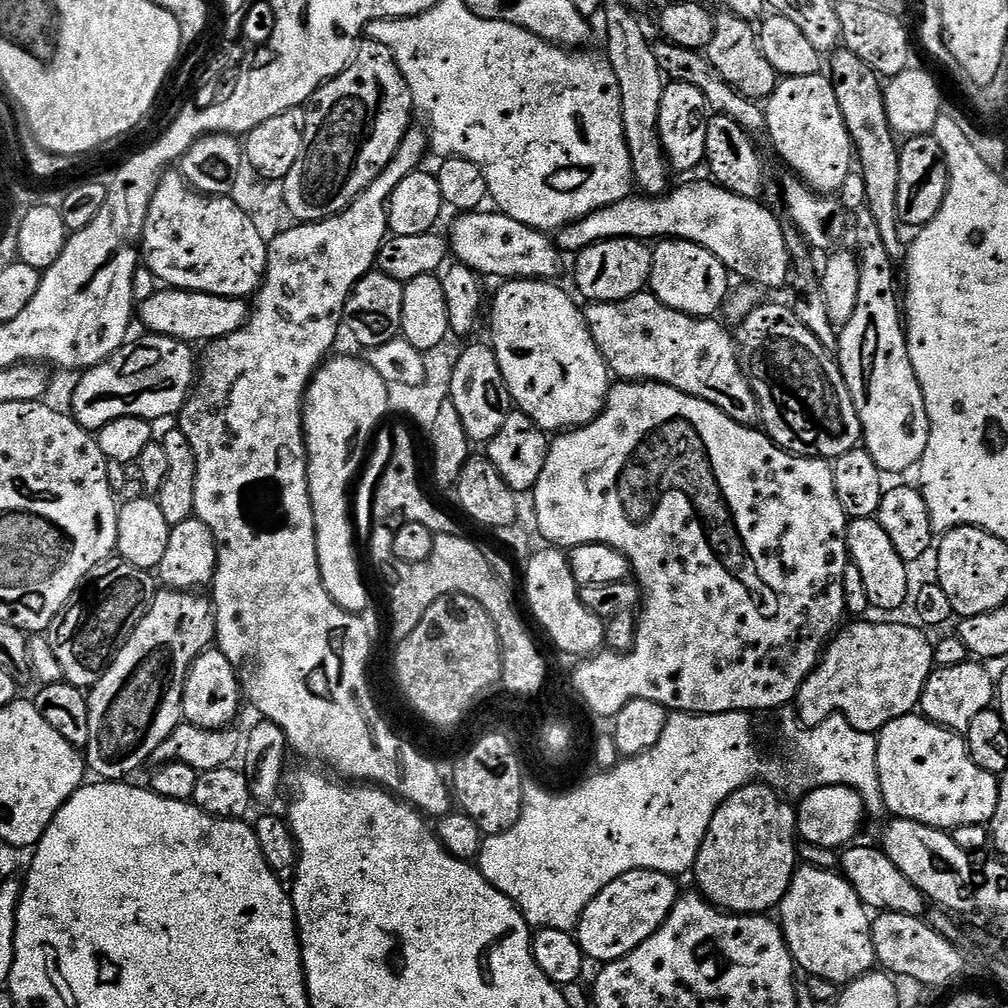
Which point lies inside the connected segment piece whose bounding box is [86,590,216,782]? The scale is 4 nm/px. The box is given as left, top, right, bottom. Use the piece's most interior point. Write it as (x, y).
(136, 705)

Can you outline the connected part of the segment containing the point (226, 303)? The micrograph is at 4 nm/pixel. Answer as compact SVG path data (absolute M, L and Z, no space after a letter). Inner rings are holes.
M165 287L153 296L139 301L138 320L145 324L153 336L169 336L185 342L211 342L223 336L234 334L242 325L247 324L250 304L247 299L238 297L218 297L210 293L184 291Z

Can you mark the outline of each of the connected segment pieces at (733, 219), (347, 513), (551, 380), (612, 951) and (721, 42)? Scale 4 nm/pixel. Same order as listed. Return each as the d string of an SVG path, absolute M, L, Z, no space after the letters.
M711 179L696 180L693 184L684 184L681 188L673 187L671 190L658 195L631 194L624 200L606 205L597 209L588 216L582 217L573 224L559 229L558 247L561 253L579 254L590 246L600 244L603 240L642 240L656 242L661 238L674 240L689 240L714 254L718 262L726 265L733 277L741 276L752 284L761 284L764 288L780 288L789 283L793 275L793 261L790 250L786 246L785 225L760 200L742 198L730 190L721 188Z
M335 356L321 364L304 395L308 489L316 523L316 549L322 582L338 606L360 614L368 604L368 588L360 577L360 564L356 561L356 536L352 533L352 512L348 509L348 487L364 460L364 447L372 431L384 415L389 415L388 383L367 359Z
M510 280L499 285L492 302L490 347L498 358L512 403L546 434L559 434L595 420L606 407L610 387L608 365L590 334L581 305L576 305L558 285L550 280Z
M639 868L622 878L614 878L586 906L580 916L580 923L574 929L574 937L589 961L607 962L630 954L646 938L653 936L668 920L670 910L676 904L677 877L667 876L665 872Z
M724 10L719 15L715 17L714 34L706 49L707 60L738 94L757 102L767 101L776 89L778 73L762 54L757 29L733 12Z

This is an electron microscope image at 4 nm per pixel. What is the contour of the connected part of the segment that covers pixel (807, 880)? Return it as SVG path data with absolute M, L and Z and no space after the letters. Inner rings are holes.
M811 866L797 867L792 884L780 903L778 920L783 927L784 940L792 952L797 969L809 977L817 976L828 979L837 986L847 986L859 976L864 976L877 967L878 961L872 941L873 917L850 886L850 882L845 880L839 871Z

